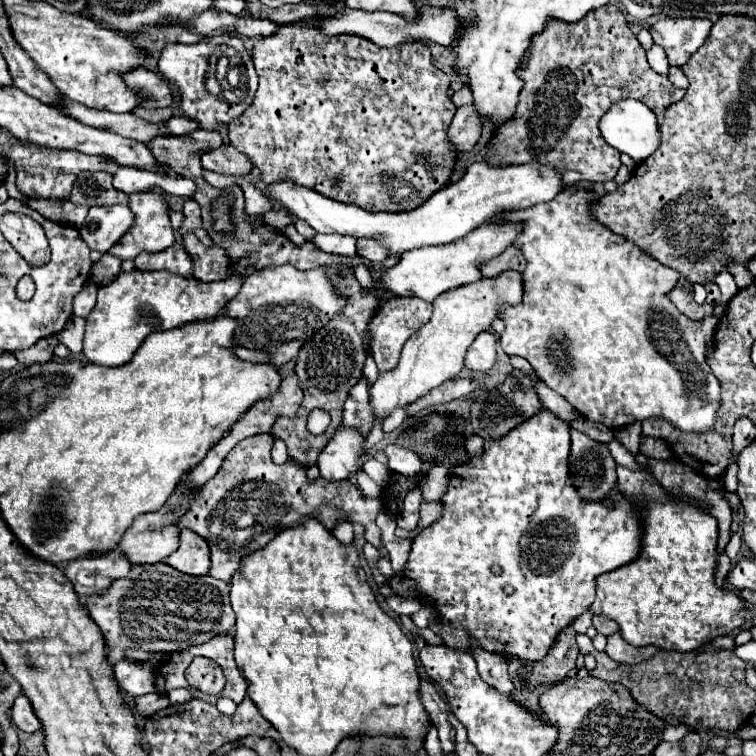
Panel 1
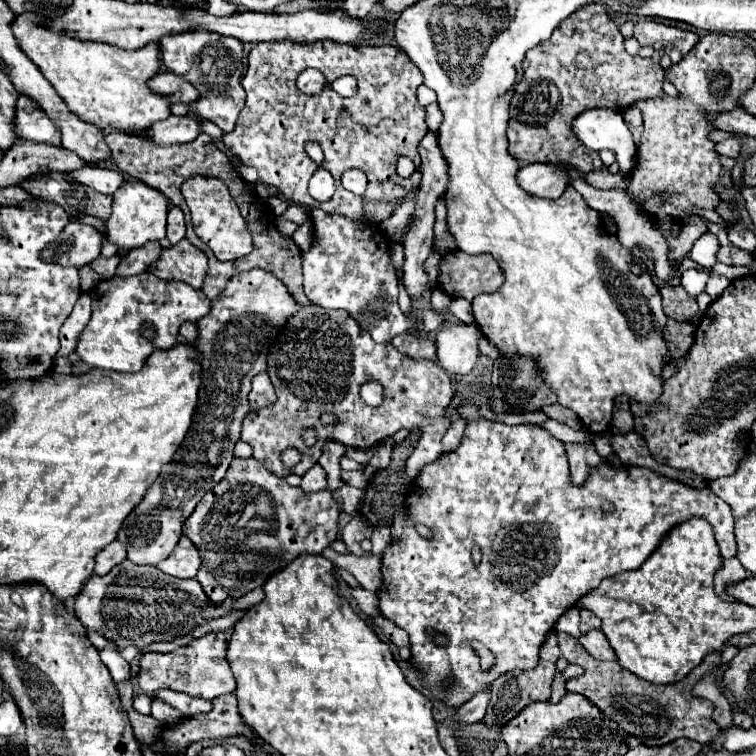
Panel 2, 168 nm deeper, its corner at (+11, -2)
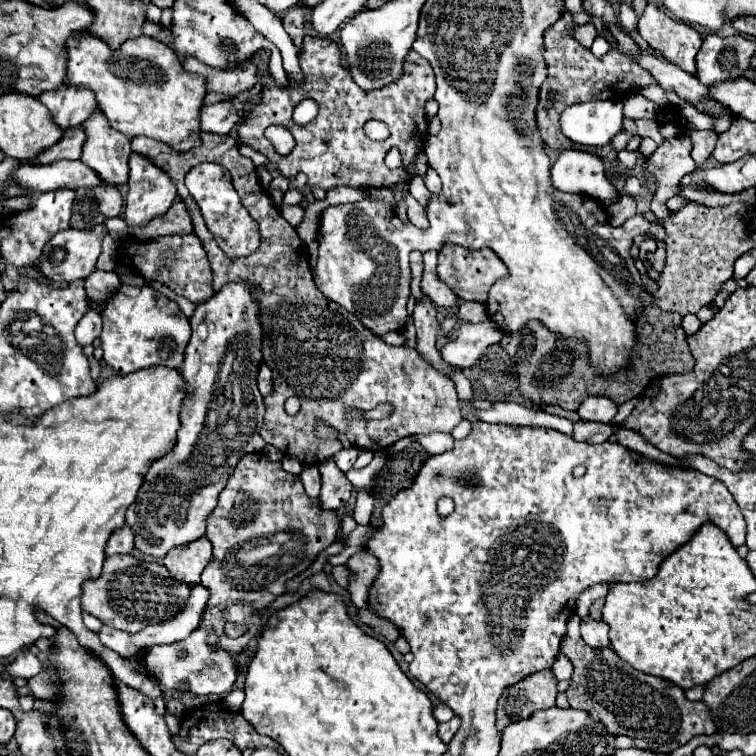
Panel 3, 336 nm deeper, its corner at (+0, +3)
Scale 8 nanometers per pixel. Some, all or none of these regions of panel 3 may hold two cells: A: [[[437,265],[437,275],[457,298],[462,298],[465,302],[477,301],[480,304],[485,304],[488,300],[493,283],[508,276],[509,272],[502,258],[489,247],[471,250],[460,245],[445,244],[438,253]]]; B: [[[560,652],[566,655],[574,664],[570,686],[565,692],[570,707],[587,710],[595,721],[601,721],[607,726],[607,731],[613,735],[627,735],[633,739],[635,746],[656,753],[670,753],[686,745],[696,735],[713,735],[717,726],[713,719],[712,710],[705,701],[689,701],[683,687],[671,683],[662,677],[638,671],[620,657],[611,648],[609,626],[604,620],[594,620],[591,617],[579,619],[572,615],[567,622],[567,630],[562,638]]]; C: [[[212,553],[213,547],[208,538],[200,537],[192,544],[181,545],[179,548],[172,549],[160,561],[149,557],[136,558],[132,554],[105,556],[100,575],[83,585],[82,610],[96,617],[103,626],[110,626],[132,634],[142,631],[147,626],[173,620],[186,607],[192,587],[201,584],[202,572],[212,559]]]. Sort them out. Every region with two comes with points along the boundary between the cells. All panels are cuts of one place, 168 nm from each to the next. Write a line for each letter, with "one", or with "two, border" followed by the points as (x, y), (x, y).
A: one
B: two, border (580, 619), (579, 633), (590, 646), (594, 648), (610, 648)
C: two, border (160, 560), (174, 578), (189, 583), (192, 586)

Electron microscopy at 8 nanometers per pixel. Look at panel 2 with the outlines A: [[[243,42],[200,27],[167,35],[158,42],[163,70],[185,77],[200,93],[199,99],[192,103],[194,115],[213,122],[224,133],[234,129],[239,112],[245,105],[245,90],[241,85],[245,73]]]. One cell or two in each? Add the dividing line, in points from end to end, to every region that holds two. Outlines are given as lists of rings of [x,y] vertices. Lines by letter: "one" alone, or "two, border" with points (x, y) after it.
A: one

